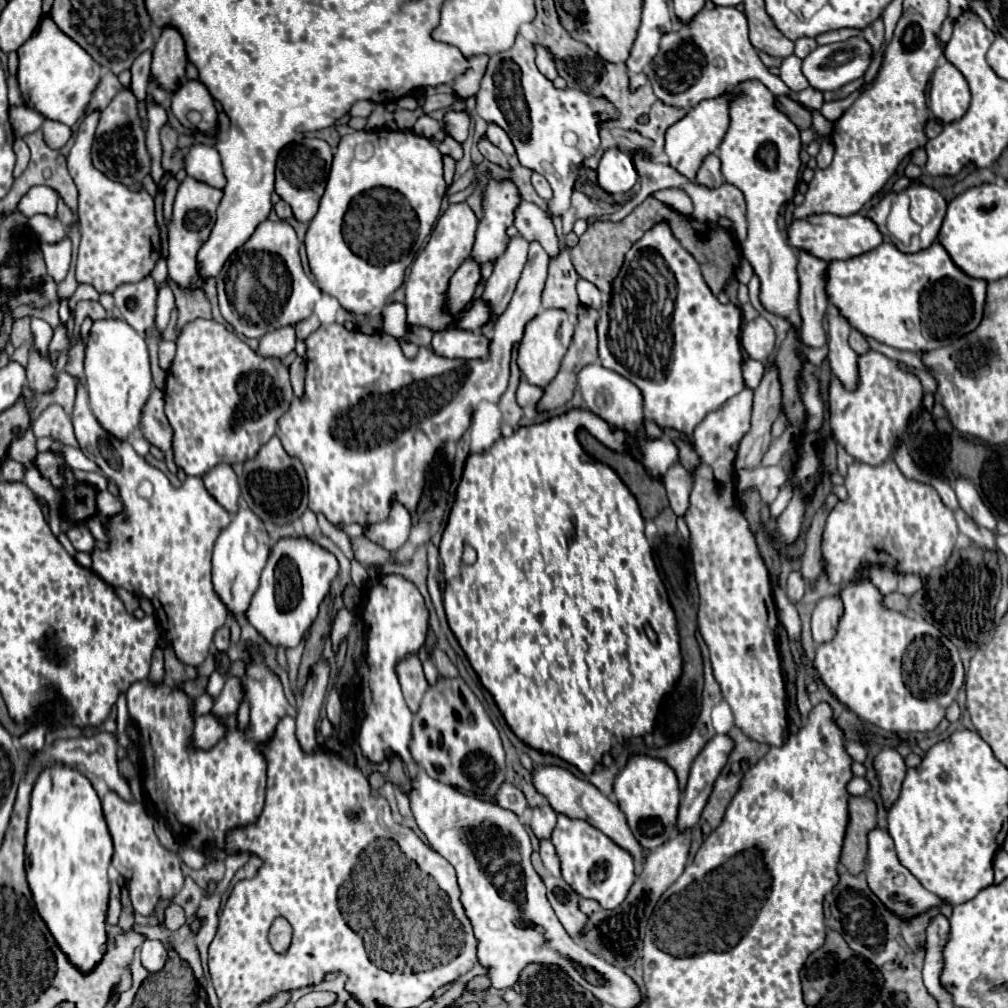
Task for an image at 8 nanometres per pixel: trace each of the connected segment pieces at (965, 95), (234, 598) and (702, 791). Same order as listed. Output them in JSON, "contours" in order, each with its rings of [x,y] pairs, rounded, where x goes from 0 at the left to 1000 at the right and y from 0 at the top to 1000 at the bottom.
{"contours":[[[[937,60],[923,81],[923,111],[937,123],[954,117],[962,103],[962,89],[954,71]]],[[[240,502],[236,510],[230,514],[228,522],[218,528],[212,540],[212,552],[210,552],[212,585],[234,615],[244,615],[246,599],[258,579],[258,567],[264,560],[266,548],[268,548],[268,534],[262,524],[262,518],[248,504]]],[[[712,728],[700,738],[700,742],[688,754],[685,764],[685,780],[681,780],[673,802],[673,825],[679,825],[679,821],[683,821],[685,825],[690,819],[694,806],[706,786],[708,774],[718,762],[724,744],[726,734],[720,728]]]]}

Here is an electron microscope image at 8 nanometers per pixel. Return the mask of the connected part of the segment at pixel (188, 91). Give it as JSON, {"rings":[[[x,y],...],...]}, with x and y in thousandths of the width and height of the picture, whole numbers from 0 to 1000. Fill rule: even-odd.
{"rings":[[[185,79],[179,83],[171,93],[171,113],[177,117],[177,121],[192,131],[204,131],[214,133],[216,119],[214,119],[214,105],[206,91],[206,87],[198,79]],[[187,109],[196,109],[200,113],[198,123],[190,125],[185,119]]]}

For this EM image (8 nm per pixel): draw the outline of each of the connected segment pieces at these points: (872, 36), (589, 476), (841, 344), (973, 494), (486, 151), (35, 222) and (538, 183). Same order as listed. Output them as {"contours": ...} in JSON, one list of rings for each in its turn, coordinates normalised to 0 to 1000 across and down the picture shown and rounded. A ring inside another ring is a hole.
{"contours":[[[[869,20],[865,26],[861,26],[857,30],[857,40],[865,46],[865,56],[869,56],[873,52],[873,46],[877,42],[877,26],[875,26],[875,20]]],[[[565,407],[558,413],[546,415],[538,421],[518,423],[508,433],[492,437],[486,446],[478,450],[466,450],[460,460],[458,476],[452,486],[452,496],[446,506],[444,520],[437,538],[437,554],[440,560],[440,603],[444,611],[444,619],[456,637],[462,653],[472,665],[478,681],[488,688],[494,698],[498,710],[502,712],[506,724],[522,736],[526,742],[550,748],[565,758],[569,758],[575,766],[585,768],[589,758],[597,754],[597,748],[605,746],[609,738],[617,738],[625,730],[637,730],[647,726],[649,714],[653,708],[653,700],[661,687],[669,683],[671,673],[675,671],[678,655],[675,646],[675,633],[669,605],[663,597],[661,583],[651,567],[651,560],[647,554],[647,544],[639,532],[640,516],[627,488],[619,482],[613,470],[601,460],[591,460],[585,450],[579,448],[571,435],[571,427],[577,419],[591,417],[583,407]],[[460,540],[466,540],[474,554],[468,562],[460,560],[458,546]],[[639,621],[645,621],[651,629],[651,635],[645,635],[639,627]]],[[[821,304],[821,317],[823,317],[823,335],[821,335],[821,357],[823,365],[829,377],[837,381],[843,389],[849,387],[849,381],[853,379],[851,375],[851,351],[843,345],[841,341],[841,331],[843,331],[843,321],[833,313],[833,310],[827,304]]],[[[952,474],[948,476],[946,480],[946,486],[948,486],[948,492],[950,492],[950,498],[952,498],[952,504],[970,520],[970,522],[976,522],[984,528],[988,528],[988,514],[984,512],[984,508],[976,502],[976,498],[972,496],[966,480],[958,474]]],[[[482,137],[474,141],[474,149],[478,151],[478,155],[480,155],[484,161],[490,161],[490,163],[494,163],[494,165],[496,165],[496,167],[500,167],[500,169],[504,169],[504,167],[506,167],[506,165],[504,165],[502,155],[500,155],[492,145],[488,145]]],[[[36,212],[28,218],[32,230],[38,234],[40,240],[48,240],[48,242],[58,242],[65,236],[65,228],[63,222],[58,216],[52,216],[48,212]]],[[[530,171],[528,173],[528,185],[532,187],[532,190],[534,190],[536,196],[540,196],[540,198],[548,196],[548,187],[546,187],[546,183],[544,183],[544,179],[540,175],[536,175],[536,173]]]]}

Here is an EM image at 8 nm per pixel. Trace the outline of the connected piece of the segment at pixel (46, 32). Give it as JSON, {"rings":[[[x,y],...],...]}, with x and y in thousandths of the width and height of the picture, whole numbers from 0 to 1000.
{"rings":[[[50,14],[40,22],[38,34],[18,48],[18,83],[22,99],[28,107],[34,107],[44,117],[73,125],[83,117],[89,97],[99,83],[99,63],[79,48],[69,36],[63,36]]]}

